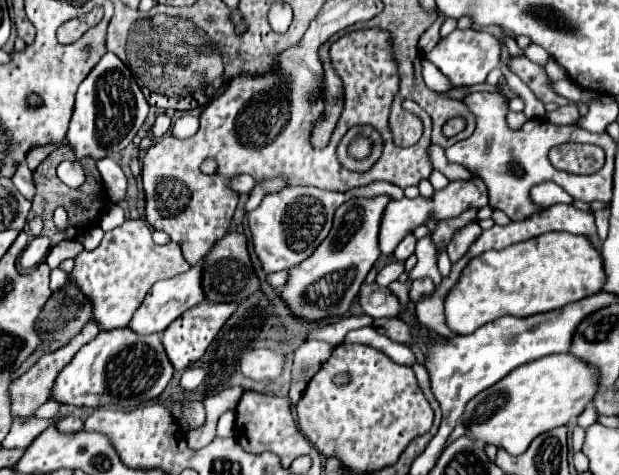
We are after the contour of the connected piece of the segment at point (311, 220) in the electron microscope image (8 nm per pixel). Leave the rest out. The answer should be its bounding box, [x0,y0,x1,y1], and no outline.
[248,180,404,272]

